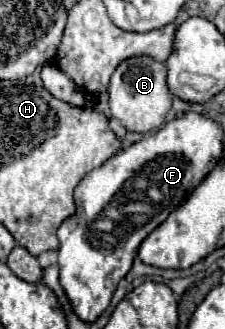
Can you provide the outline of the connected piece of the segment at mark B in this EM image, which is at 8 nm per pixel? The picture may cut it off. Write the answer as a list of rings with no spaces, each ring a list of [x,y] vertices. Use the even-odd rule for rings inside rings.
[[[137,56],[129,58],[119,64],[119,68],[111,76],[109,84],[109,106],[111,106],[111,116],[117,118],[129,132],[151,132],[159,128],[165,122],[167,112],[171,110],[171,94],[165,82],[165,64],[155,62],[153,58],[147,56]]]

